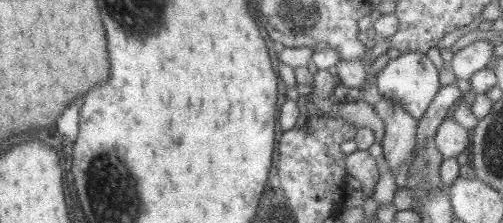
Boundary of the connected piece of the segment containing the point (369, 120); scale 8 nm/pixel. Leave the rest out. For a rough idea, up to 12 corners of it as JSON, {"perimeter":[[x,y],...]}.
{"perimeter":[[311,93],[320,112],[338,114],[355,129],[370,128],[375,141],[384,122],[361,99],[334,103]]}

